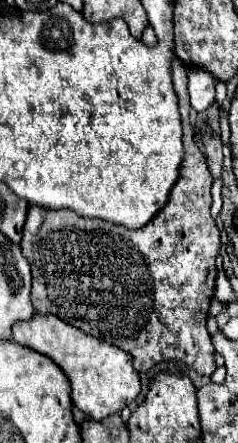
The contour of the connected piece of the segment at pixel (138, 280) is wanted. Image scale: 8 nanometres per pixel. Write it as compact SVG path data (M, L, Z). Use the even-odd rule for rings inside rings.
M173 57L171 73L173 87L179 97L185 157L179 181L173 185L167 205L141 229L127 229L101 219L85 219L69 209L53 211L39 205L29 205L21 253L31 265L31 303L39 315L55 315L97 339L125 349L133 355L133 363L139 373L147 373L161 361L179 361L199 375L211 375L215 371L215 349L205 325L215 291L215 259L221 251L221 233L209 213L213 177L207 169L205 157L195 145L189 114L191 105L187 93L187 69L179 57Z

